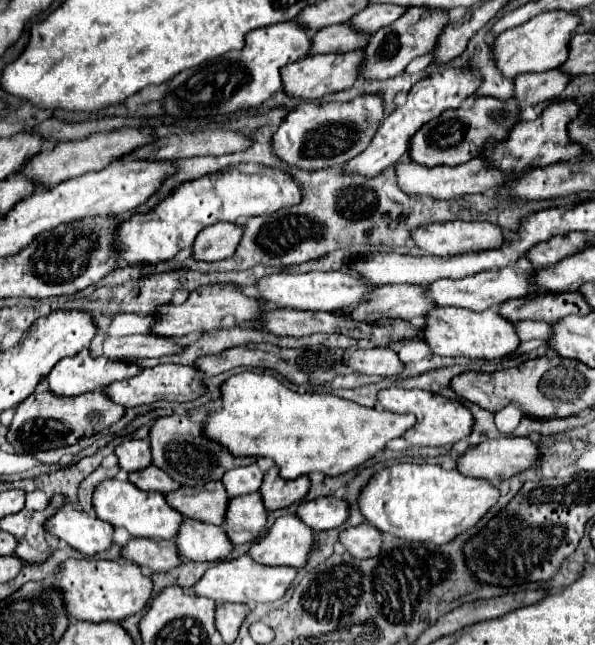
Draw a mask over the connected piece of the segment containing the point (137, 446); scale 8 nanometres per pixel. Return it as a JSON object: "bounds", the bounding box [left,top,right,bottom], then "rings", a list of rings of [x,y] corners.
{"bounds":[114,440,152,472],"rings":[[[128,440],[114,448],[114,454],[118,458],[118,466],[126,472],[142,470],[152,464],[150,458],[150,446],[146,440]]]}

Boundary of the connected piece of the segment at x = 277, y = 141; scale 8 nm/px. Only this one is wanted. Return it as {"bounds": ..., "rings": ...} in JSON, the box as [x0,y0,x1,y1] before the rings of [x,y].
{"bounds":[272,96,382,170],"rings":[[[358,96],[350,102],[304,102],[282,120],[272,142],[274,154],[286,164],[304,170],[338,168],[366,150],[382,120],[382,96]]]}

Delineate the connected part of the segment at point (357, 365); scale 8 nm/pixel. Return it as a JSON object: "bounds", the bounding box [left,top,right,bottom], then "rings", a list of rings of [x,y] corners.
{"bounds":[346,348,404,376],"rings":[[[390,348],[352,350],[346,354],[346,366],[354,372],[376,376],[398,376],[404,368],[398,354],[392,352]]]}

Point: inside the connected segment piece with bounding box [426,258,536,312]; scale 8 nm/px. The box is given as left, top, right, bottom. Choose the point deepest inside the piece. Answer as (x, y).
(489, 289)

